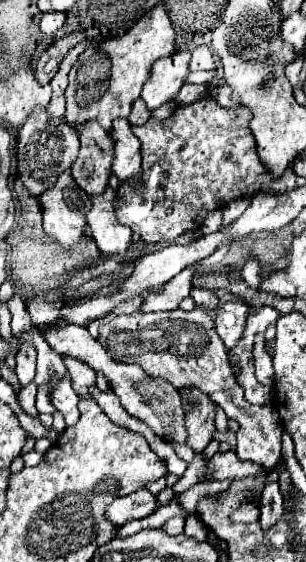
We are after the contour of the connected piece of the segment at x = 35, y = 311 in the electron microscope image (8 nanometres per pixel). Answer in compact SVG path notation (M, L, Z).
M35 298L35 300L27 300L25 306L35 326L51 326L51 322L55 320L59 322L59 308L51 302L43 302Z

